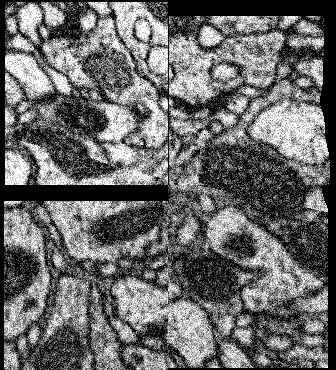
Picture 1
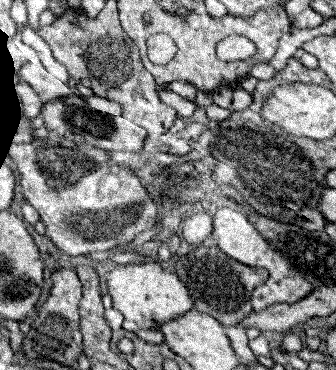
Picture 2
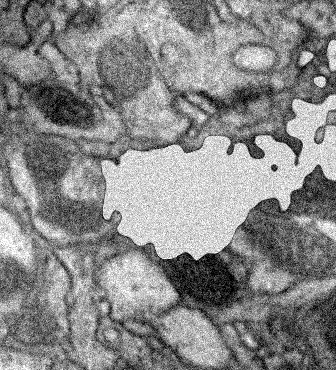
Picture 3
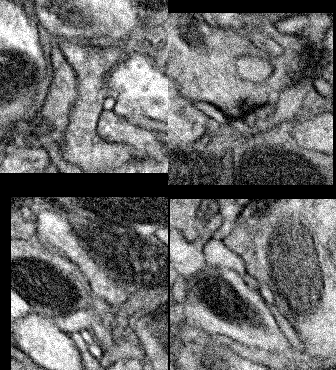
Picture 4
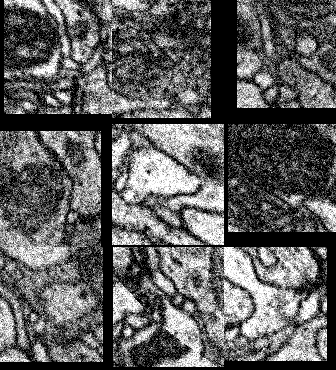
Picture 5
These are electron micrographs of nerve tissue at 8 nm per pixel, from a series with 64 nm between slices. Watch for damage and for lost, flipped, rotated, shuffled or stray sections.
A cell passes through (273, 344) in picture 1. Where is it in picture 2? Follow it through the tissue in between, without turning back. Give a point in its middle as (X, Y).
(291, 344)

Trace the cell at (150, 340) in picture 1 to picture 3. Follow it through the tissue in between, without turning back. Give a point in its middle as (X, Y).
(134, 327)

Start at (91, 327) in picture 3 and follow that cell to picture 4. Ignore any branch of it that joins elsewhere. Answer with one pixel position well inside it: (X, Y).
(89, 63)

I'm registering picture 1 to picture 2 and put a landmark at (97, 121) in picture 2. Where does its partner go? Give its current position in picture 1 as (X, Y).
(76, 110)

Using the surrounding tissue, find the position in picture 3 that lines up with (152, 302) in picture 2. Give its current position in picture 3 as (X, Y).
(139, 293)

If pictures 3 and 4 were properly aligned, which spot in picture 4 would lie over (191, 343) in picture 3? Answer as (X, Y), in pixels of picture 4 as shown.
(43, 349)

